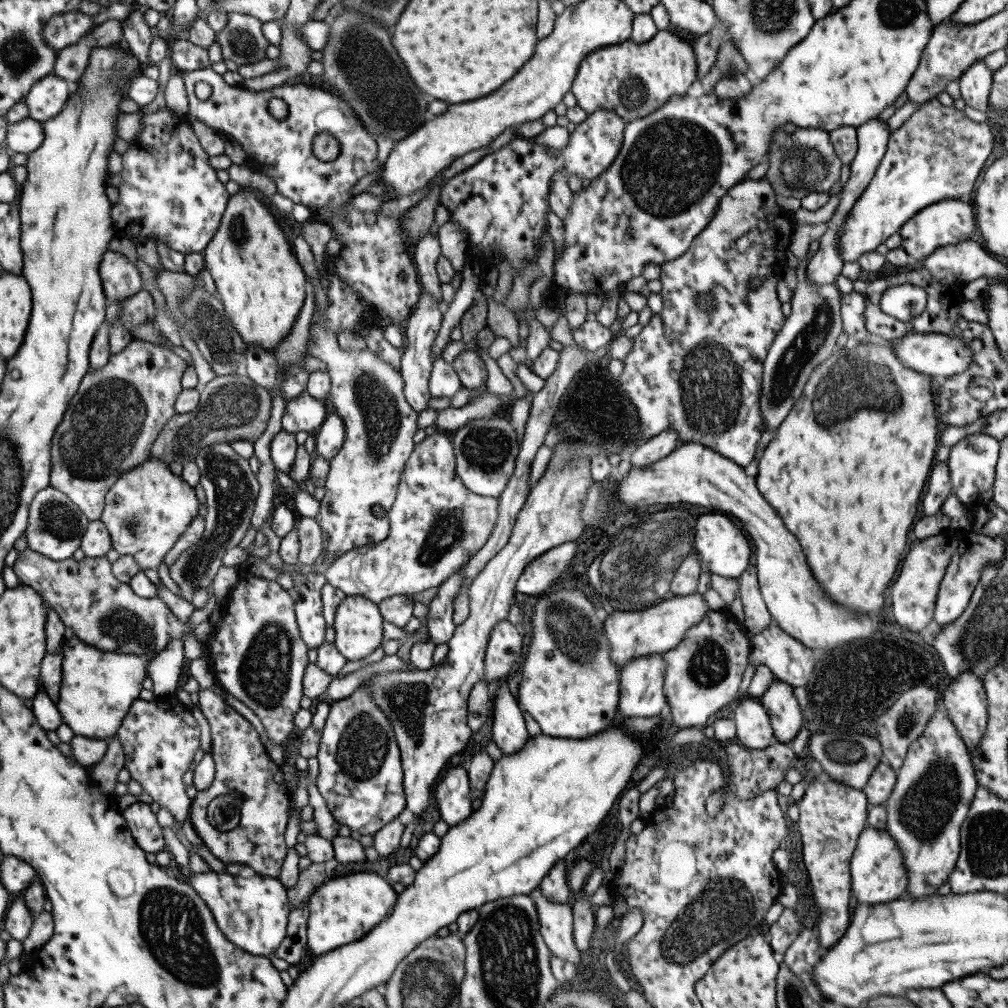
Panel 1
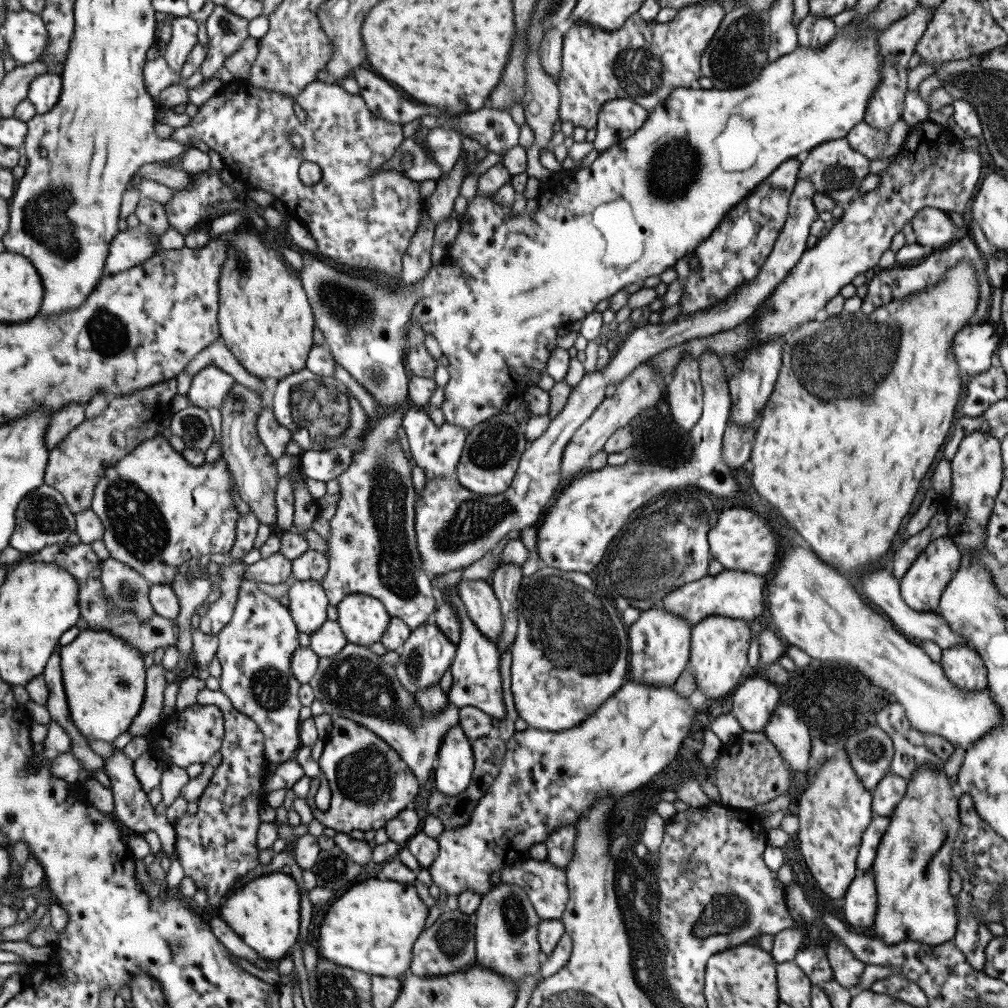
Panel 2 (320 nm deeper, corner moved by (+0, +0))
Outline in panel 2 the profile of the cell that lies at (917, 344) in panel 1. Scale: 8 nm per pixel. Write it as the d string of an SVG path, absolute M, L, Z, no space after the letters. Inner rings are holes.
M987 320L967 324L961 331L957 331L951 346L960 370L969 376L985 372L990 367L989 358L1001 339L994 324Z

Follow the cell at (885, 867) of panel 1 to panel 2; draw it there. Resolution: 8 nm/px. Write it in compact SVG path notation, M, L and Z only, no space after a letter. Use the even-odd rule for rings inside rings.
M872 870L856 874L839 901L845 922L861 928L871 925L877 908L876 894Z

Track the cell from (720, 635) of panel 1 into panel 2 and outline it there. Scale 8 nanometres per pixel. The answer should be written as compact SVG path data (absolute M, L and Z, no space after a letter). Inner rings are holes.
M711 615L690 628L688 664L691 665L696 688L700 688L707 699L723 696L748 675L746 654L750 638L749 625L744 619Z

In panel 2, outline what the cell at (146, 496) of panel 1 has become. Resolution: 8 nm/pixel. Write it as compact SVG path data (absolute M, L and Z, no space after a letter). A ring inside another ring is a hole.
M156 434L150 439L141 441L133 450L121 457L113 466L104 471L104 476L98 480L92 492L89 509L91 509L101 521L104 531L102 542L107 550L108 556L122 562L138 572L150 584L163 584L170 586L174 576L181 570L184 570L188 558L199 559L204 554L228 554L233 546L236 522L238 513L231 499L231 480L229 479L232 472L228 469L227 461L217 459L209 464L204 462L199 467L190 465L180 452L176 452L168 445L168 440L162 434Z

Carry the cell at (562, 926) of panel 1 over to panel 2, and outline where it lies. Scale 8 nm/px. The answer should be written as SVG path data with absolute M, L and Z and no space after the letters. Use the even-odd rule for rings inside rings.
M525 858L510 864L510 867L502 868L499 880L505 884L515 884L523 889L540 919L560 920L568 899L566 876L561 867L555 866L546 858L543 860Z

